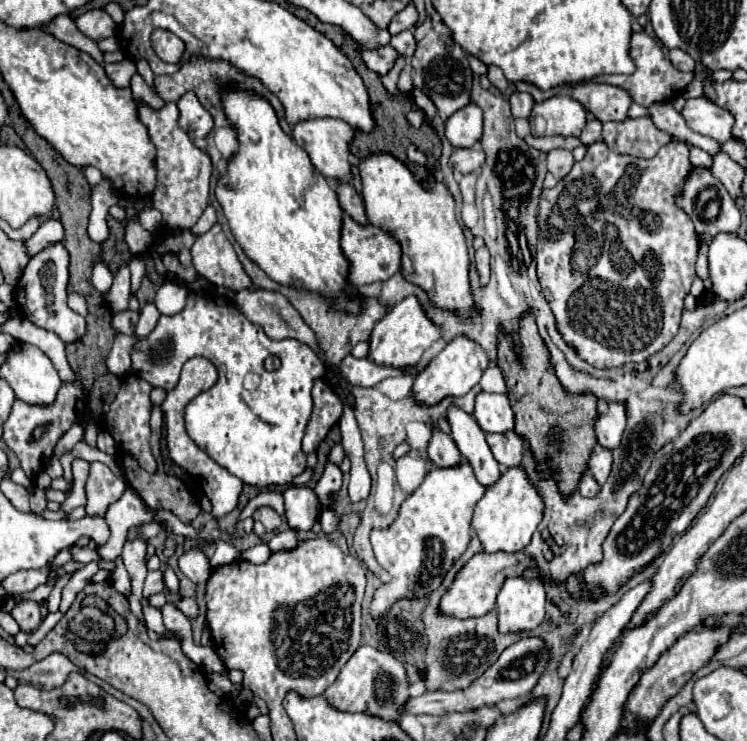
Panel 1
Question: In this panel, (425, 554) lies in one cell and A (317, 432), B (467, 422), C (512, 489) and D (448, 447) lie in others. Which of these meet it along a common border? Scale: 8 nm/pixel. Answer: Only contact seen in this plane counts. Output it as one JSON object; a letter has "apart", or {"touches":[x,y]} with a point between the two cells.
{"A":"apart","B":{"touches":[474,472]},"C":{"touches":[475,508]},"D":{"touches":[448,466]}}

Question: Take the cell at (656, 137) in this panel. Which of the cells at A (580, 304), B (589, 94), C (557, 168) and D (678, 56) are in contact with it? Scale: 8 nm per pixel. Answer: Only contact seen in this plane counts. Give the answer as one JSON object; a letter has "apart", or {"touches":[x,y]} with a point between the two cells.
{"A":{"touches":[634,155]},"B":{"touches":[614,120]},"C":"apart","D":"apart"}

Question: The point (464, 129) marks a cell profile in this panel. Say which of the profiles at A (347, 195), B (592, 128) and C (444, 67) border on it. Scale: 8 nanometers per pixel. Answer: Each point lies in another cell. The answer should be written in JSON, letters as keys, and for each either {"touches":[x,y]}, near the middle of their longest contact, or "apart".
{"A":"apart","B":"apart","C":{"touches":[456,111]}}

